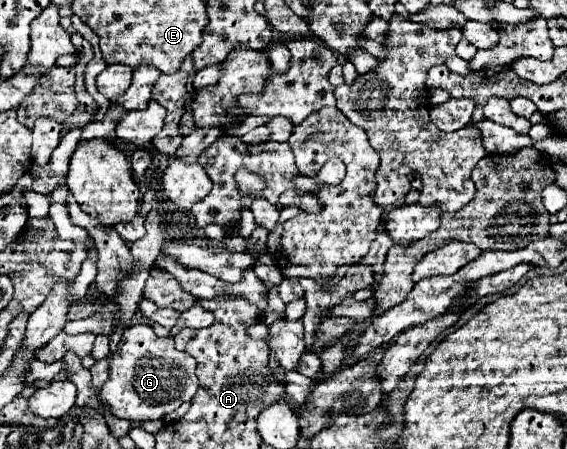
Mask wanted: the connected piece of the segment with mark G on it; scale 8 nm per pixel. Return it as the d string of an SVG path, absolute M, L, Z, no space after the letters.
M137 323L123 331L121 343L109 357L109 379L99 391L103 407L115 417L133 423L163 419L181 403L191 401L197 393L195 361L191 355L177 351L173 337L157 337L151 325Z

